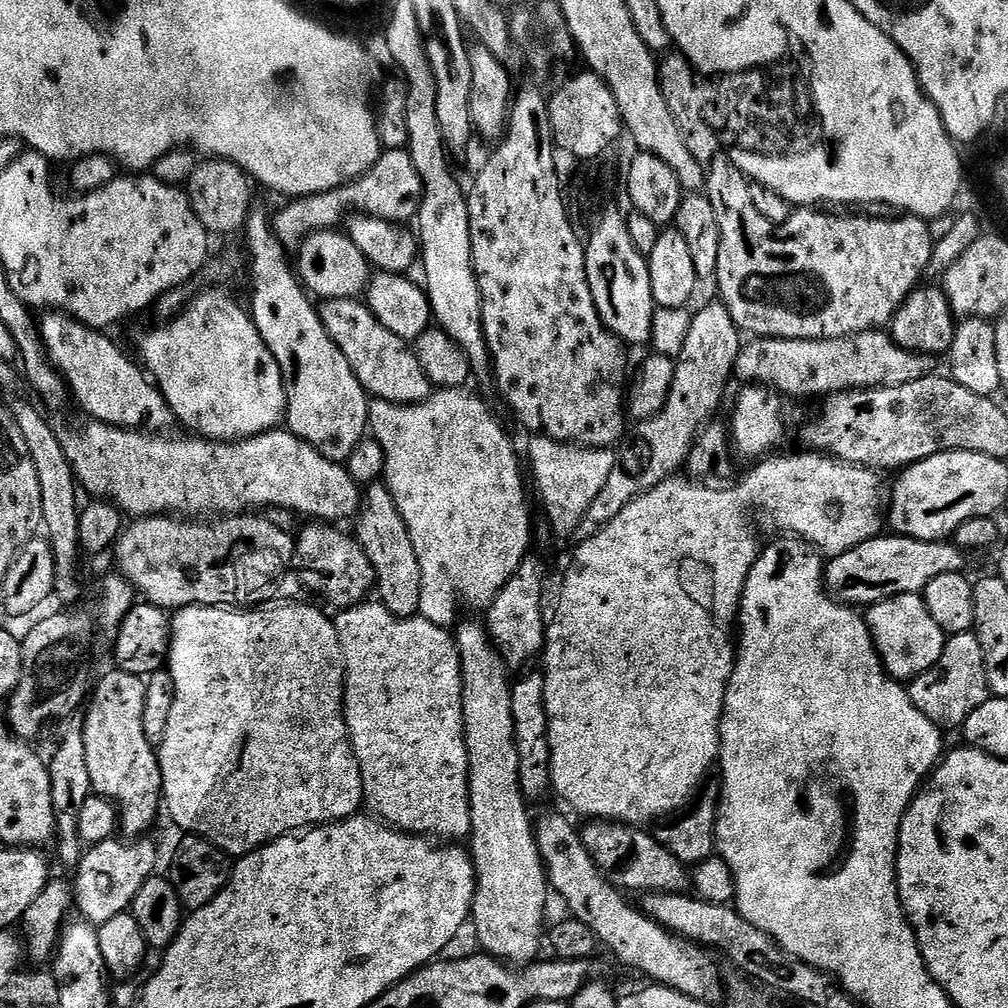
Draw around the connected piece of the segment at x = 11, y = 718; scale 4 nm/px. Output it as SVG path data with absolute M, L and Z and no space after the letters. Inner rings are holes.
M83 606L73 607L71 610L60 610L64 612L56 612L53 616L48 616L45 620L40 620L28 632L28 637L23 637L20 649L22 650L22 662L24 663L24 674L20 677L19 682L16 683L16 688L13 690L12 695L7 697L6 704L8 704L8 717L6 723L11 728L12 733L20 737L25 742L35 741L35 736L43 730L44 724L48 724L51 720L55 722L63 721L64 717L69 716L71 712L77 711L85 703L86 697L90 692L90 680L88 684L88 659L92 656L92 635L96 632L96 620L87 612Z

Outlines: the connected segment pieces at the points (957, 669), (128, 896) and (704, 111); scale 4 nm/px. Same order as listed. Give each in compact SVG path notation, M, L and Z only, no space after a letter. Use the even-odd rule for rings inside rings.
M975 631L951 633L945 639L942 658L938 658L938 662L934 662L934 666L930 666L930 670L926 670L921 676L917 676L915 680L911 681L907 685L907 689L914 706L918 710L922 710L922 714L926 714L926 718L930 718L930 722L934 722L937 728L941 730L963 729L966 718L970 718L970 714L974 714L974 710L978 710L978 706L982 706L982 702L990 699L986 682L986 658L982 658L982 642L978 642Z
M113 838L91 845L75 868L76 909L84 919L102 925L129 911L145 882L157 871L156 844L152 838Z
M669 51L663 59L658 64L660 89L666 98L666 106L670 106L670 114L674 114L674 122L678 122L678 130L682 130L686 146L690 146L690 154L694 154L696 160L710 162L715 156L733 148L784 154L803 145L800 143L807 138L814 121L814 92L809 81L807 84L790 65L777 63L767 70L753 66L747 72L705 74L679 51Z

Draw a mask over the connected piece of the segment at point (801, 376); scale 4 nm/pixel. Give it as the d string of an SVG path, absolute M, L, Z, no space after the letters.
M873 330L829 340L752 338L736 355L734 372L749 385L770 388L785 397L827 398L834 392L851 392L854 388L879 388L886 384L912 382L929 375L933 371L932 364L933 357L898 346L887 331Z

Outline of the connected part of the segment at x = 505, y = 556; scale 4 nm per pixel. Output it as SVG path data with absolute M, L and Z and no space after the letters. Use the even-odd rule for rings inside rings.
M467 387L442 388L418 406L378 399L368 405L371 439L378 441L386 454L383 483L388 485L406 530L410 530L410 542L414 542L414 554L422 566L419 615L446 629L457 623L456 608L463 604L487 610L498 598L498 590L510 582L522 558L529 555L532 544L532 512L524 493L526 472L521 457L516 457L507 430L492 417L487 402L468 391Z

